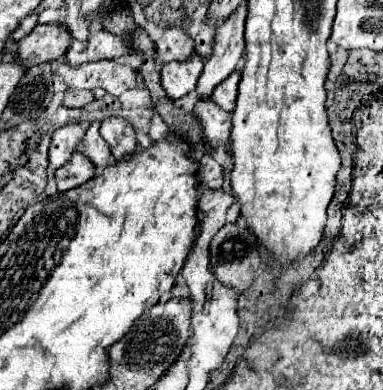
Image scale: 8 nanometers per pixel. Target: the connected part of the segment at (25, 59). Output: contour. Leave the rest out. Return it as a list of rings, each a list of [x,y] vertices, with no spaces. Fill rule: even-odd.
[[[64,22],[36,24],[34,30],[18,42],[16,60],[24,66],[38,66],[42,62],[54,62],[66,54],[70,36]]]

